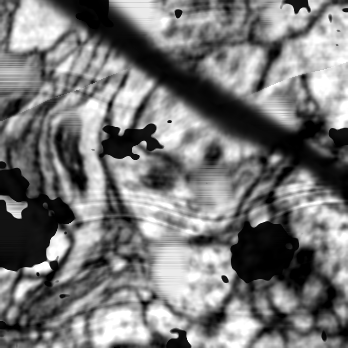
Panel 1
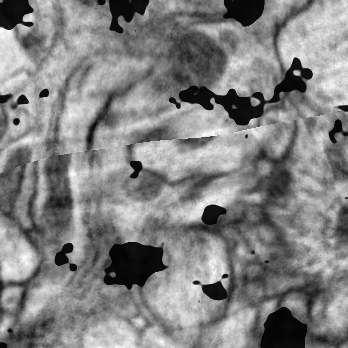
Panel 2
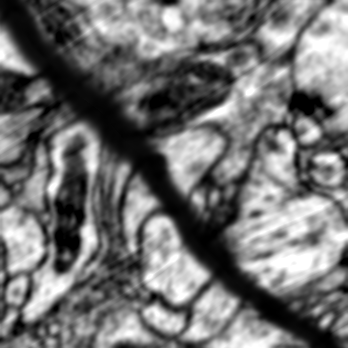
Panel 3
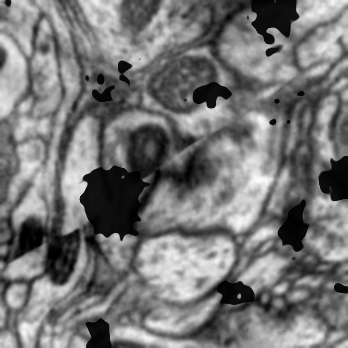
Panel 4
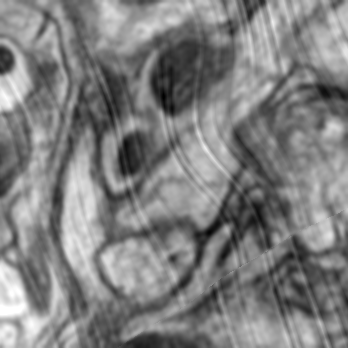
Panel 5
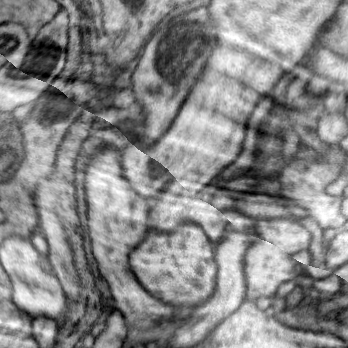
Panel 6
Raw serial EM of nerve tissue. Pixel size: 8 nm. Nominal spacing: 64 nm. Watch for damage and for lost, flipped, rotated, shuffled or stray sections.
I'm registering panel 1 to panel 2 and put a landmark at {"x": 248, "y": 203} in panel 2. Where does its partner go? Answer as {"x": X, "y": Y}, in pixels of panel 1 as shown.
{"x": 261, "y": 195}

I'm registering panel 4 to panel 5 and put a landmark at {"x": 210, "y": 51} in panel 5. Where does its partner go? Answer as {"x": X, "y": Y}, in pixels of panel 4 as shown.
{"x": 186, "y": 66}

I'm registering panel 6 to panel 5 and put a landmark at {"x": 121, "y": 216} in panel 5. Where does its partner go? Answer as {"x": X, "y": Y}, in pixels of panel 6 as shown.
{"x": 152, "y": 216}

